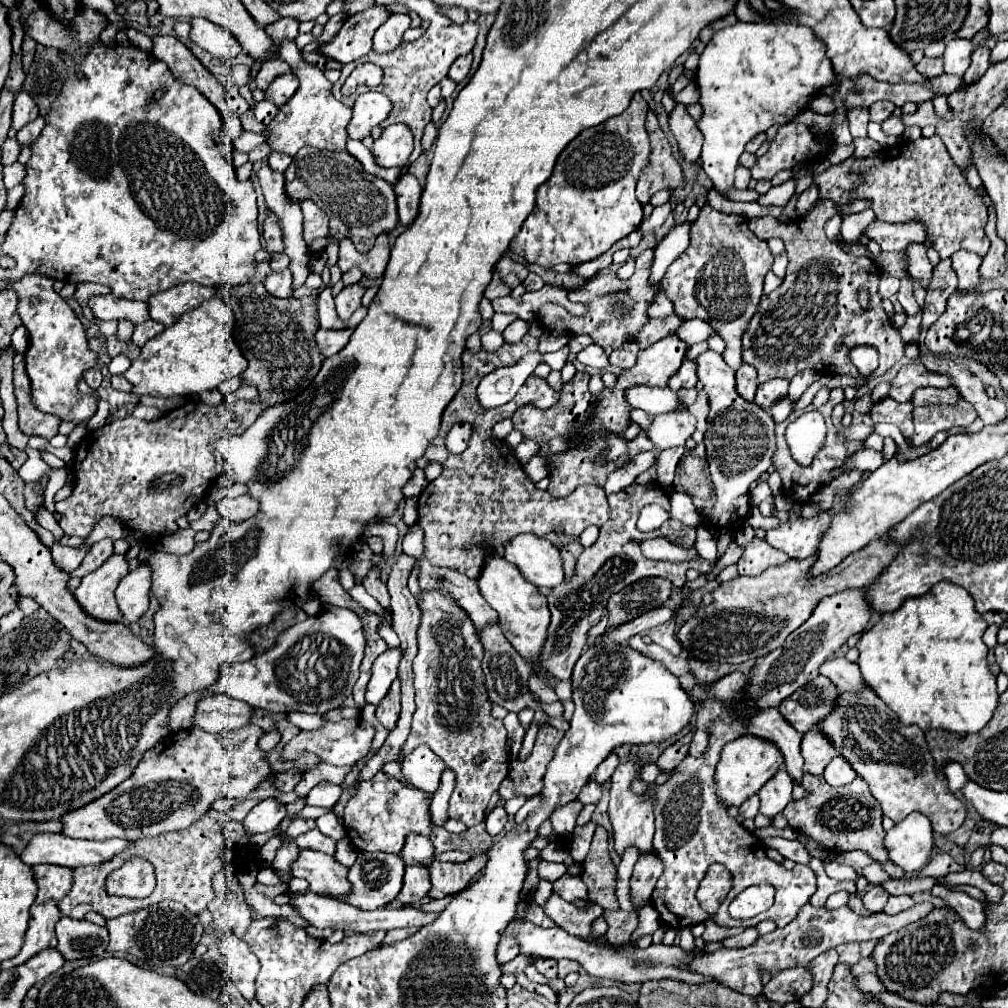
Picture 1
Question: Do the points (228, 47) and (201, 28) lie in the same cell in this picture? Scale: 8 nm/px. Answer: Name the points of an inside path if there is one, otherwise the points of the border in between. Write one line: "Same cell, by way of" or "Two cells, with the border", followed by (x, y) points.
Same cell, by way of (213, 39)

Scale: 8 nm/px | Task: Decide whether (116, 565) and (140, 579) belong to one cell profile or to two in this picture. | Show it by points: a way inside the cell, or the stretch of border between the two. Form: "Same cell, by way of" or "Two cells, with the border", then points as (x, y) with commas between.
Two cells, with the border (123, 622), (122, 612), (118, 609), (115, 592), (120, 581), (129, 572)

